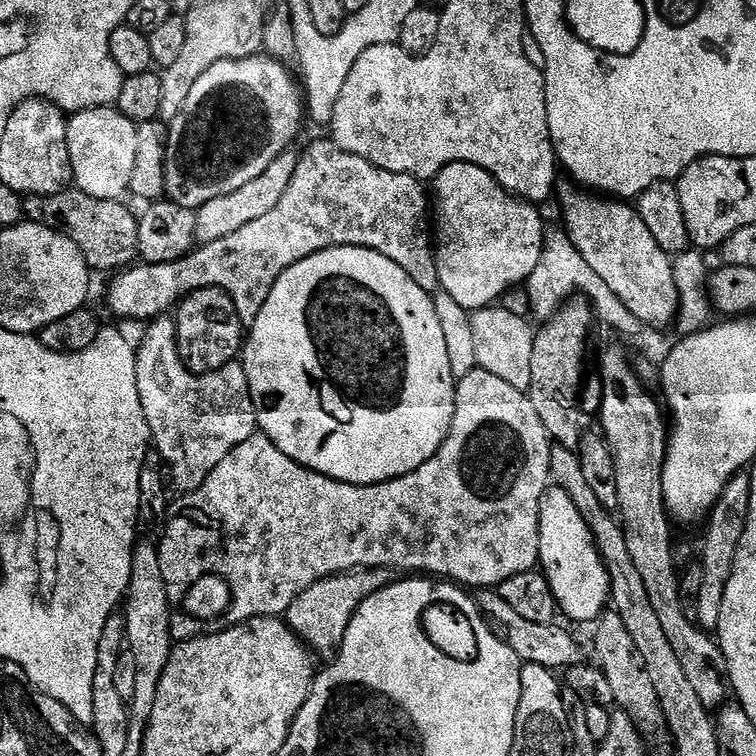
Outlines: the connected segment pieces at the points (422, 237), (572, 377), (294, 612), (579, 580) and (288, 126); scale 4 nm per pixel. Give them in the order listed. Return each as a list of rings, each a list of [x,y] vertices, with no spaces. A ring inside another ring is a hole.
[[[331,139],[316,140],[304,153],[299,153],[290,186],[286,186],[282,202],[278,202],[278,206],[274,206],[270,214],[262,214],[262,218],[246,222],[246,226],[242,226],[242,230],[234,230],[234,234],[226,234],[209,244],[200,244],[180,260],[169,264],[140,262],[113,275],[112,285],[108,288],[108,308],[124,320],[151,322],[157,316],[165,315],[173,306],[179,305],[190,292],[203,288],[220,288],[234,302],[234,310],[238,310],[241,324],[250,326],[256,321],[258,314],[262,314],[262,306],[266,306],[266,298],[270,298],[274,282],[282,278],[285,270],[302,262],[302,258],[310,258],[327,248],[374,250],[390,258],[390,262],[402,266],[402,270],[406,270],[406,274],[410,274],[410,278],[414,278],[414,282],[418,282],[422,290],[429,294],[435,293],[440,288],[440,279],[434,236],[430,231],[430,196],[429,193],[428,196],[424,193],[424,187],[409,172],[382,170],[366,162],[366,158],[358,158],[358,154],[342,150]]]
[[[582,296],[565,301],[557,313],[537,329],[533,357],[530,358],[530,386],[526,395],[549,439],[561,448],[577,449],[589,427],[585,414],[578,408],[588,330],[578,321],[588,314],[590,316],[591,312],[591,305]]]
[[[355,568],[349,572],[339,572],[330,578],[322,578],[310,586],[310,590],[302,590],[294,602],[290,602],[286,613],[286,623],[305,645],[317,657],[335,657],[346,638],[346,630],[352,621],[352,615],[378,590],[393,583],[394,576],[386,568]]]
[[[552,486],[540,499],[540,562],[545,578],[550,582],[550,590],[556,599],[556,607],[561,613],[564,612],[572,620],[584,624],[595,622],[600,619],[602,613],[610,604],[610,578],[606,570],[600,552],[596,548],[590,530],[584,519],[578,514],[578,508],[574,502],[570,502],[570,494],[566,490]]]
[[[267,54],[248,56],[245,60],[223,60],[210,66],[210,70],[190,86],[186,106],[182,106],[167,125],[164,196],[171,203],[195,210],[214,198],[234,194],[234,190],[262,175],[274,158],[293,147],[300,123],[306,120],[306,101],[297,77],[295,80],[284,68],[287,67],[281,61]]]

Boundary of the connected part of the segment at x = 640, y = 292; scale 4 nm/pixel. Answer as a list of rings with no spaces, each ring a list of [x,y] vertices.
[[[567,183],[559,185],[558,200],[560,196],[560,208],[564,211],[562,227],[567,232],[570,242],[581,252],[587,265],[622,300],[623,305],[630,310],[630,313],[641,319],[645,329],[671,329],[676,323],[676,315],[680,309],[678,286],[674,286],[673,257],[666,250],[662,250],[662,246],[658,246],[658,242],[654,242],[646,222],[642,222],[642,218],[636,213],[635,207],[631,203],[620,198],[605,198],[603,195],[581,190],[575,183]]]

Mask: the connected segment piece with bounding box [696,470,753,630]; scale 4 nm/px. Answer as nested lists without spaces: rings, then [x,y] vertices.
[[[747,471],[731,476],[728,485],[722,490],[716,505],[710,509],[706,517],[708,529],[704,532],[704,545],[700,548],[698,562],[702,566],[702,591],[696,599],[696,620],[699,627],[705,630],[716,630],[720,627],[722,614],[722,598],[726,598],[726,582],[730,582],[730,574],[734,566],[734,554],[738,554],[738,542],[744,533],[750,510],[750,482],[753,477]]]

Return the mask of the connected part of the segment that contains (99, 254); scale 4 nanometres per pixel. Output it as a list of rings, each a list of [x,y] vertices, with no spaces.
[[[65,190],[53,196],[24,196],[23,201],[25,217],[33,224],[45,224],[61,232],[74,242],[82,250],[89,269],[112,274],[127,269],[137,259],[140,222],[137,213],[132,213],[124,202],[90,198],[90,194],[79,190]]]

